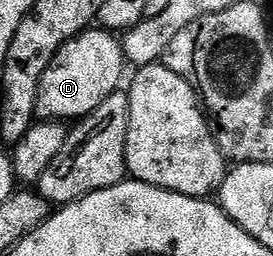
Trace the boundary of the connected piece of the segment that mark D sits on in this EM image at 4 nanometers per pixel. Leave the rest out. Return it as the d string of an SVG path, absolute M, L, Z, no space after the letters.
M91 26L79 36L74 36L56 54L50 68L40 78L40 90L36 94L38 120L77 122L85 120L113 92L123 87L122 75L128 69L128 61L122 52L121 39L113 32Z

